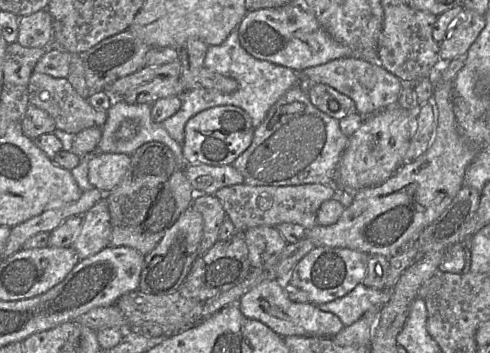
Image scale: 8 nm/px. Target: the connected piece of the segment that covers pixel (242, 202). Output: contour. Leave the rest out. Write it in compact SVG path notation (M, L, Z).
M245 183L219 189L214 193L235 225L237 232L257 226L276 227L281 223L294 223L310 230L317 225L317 212L326 200L334 196L335 185L310 183L290 186L252 186Z

